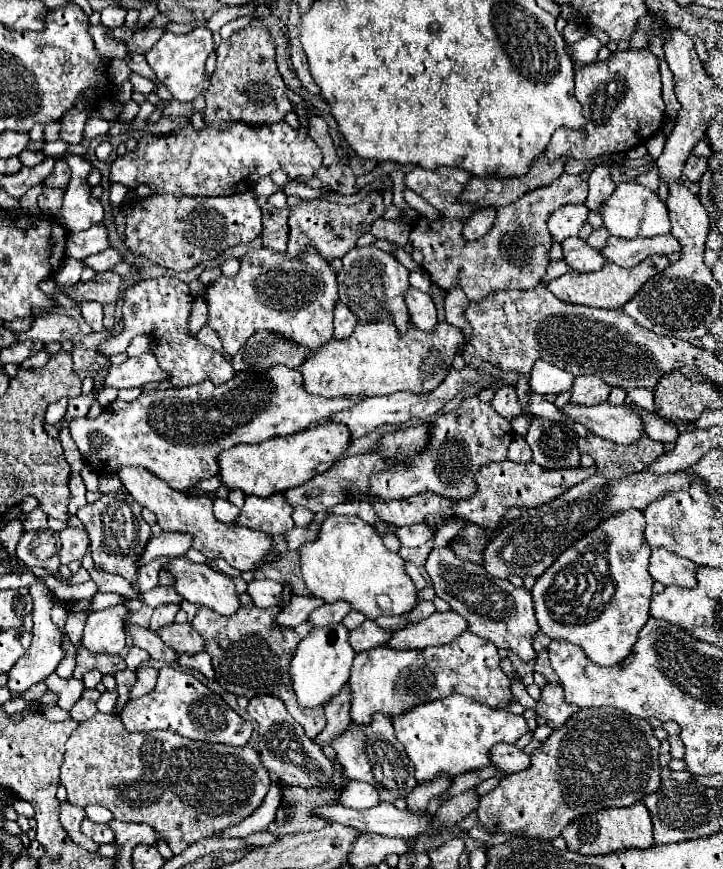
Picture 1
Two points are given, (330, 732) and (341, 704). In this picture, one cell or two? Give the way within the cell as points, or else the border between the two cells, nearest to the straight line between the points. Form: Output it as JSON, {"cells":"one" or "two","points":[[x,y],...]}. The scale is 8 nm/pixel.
{"cells":"one","points":[[333,717]]}

